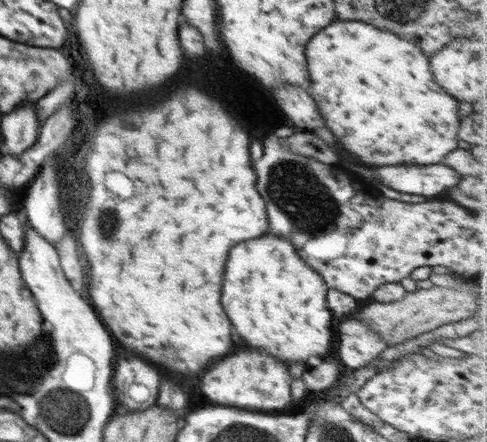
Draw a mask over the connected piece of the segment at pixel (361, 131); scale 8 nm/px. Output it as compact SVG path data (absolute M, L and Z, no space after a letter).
M334 20L326 28L323 28L306 44L306 58L308 58L308 70L312 76L312 88L310 94L316 100L320 114L326 118L328 128L338 136L340 144L354 154L356 158L360 158L364 164L376 164L376 166L394 166L394 164L428 164L435 165L441 163L444 157L447 156L446 152L451 153L461 147L462 143L458 138L460 119L464 114L458 108L458 100L452 95L446 94L438 83L436 83L434 76L432 76L432 69L428 56L416 46L415 42L408 42L402 36L396 33L391 33L367 22L362 21L340 21Z

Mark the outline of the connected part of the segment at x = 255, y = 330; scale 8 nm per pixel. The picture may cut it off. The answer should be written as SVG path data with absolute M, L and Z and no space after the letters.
M266 232L230 250L222 306L248 346L270 352L282 362L304 362L308 356L324 356L330 350L332 312L327 305L328 291L324 278L306 265L288 238Z

